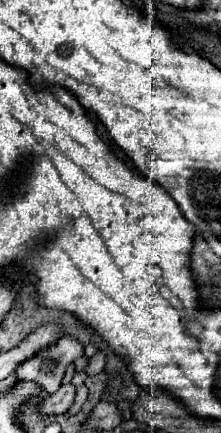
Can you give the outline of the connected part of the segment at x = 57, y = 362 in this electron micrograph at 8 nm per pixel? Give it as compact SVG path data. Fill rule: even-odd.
M64 336L52 342L52 346L46 346L42 352L36 352L32 358L18 364L18 382L36 382L48 394L54 394L60 388L66 366L78 360L82 356L82 350L84 346L78 340Z

